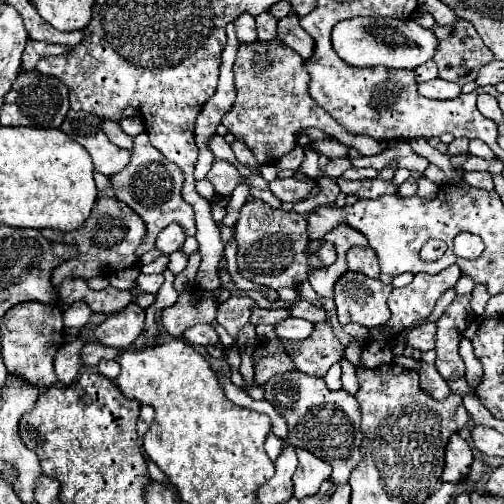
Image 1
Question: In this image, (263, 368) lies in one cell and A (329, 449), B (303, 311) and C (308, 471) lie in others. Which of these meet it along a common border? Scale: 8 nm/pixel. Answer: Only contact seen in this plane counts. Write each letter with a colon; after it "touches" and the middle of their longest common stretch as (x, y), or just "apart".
A: touches (276, 373)
B: apart
C: apart

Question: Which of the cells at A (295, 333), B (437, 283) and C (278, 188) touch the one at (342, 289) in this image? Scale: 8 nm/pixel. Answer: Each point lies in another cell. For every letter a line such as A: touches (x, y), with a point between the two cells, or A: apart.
A: apart
B: touches (389, 312)
C: apart

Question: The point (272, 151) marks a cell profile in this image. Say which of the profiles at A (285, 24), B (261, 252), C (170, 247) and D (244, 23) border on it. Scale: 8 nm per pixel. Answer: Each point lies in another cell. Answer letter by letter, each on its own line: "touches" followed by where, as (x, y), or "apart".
A: touches (290, 48)
B: apart
C: apart
D: touches (248, 43)

